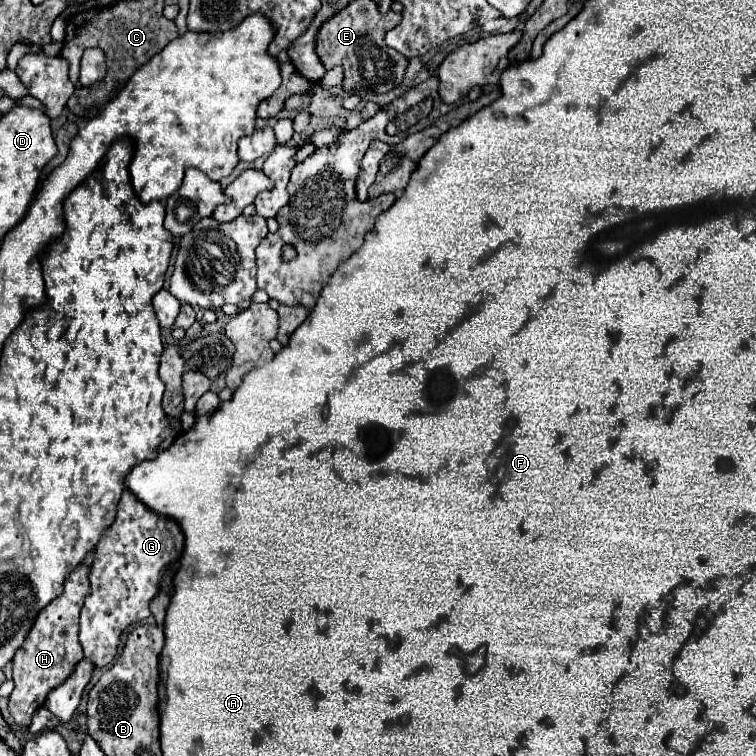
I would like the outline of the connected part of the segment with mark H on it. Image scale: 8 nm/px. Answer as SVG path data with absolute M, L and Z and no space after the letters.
M79 565L77 569L73 569L73 573L65 579L63 593L37 615L23 647L13 657L15 689L9 697L9 713L21 727L29 727L31 715L45 703L47 693L59 687L69 677L75 663L83 659L83 649L79 645L77 635L79 635L79 611L85 595L89 593L87 575L89 575L87 565Z

